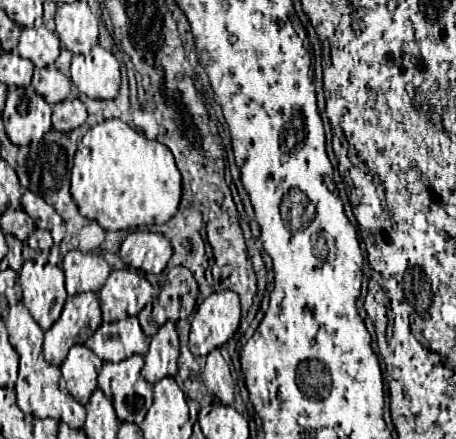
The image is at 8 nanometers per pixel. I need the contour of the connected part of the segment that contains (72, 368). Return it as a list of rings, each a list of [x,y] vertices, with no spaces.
[[[76,344],[70,348],[70,352],[60,368],[62,368],[62,376],[66,380],[68,392],[80,404],[86,404],[90,394],[98,388],[96,376],[102,368],[102,360],[90,348]]]

